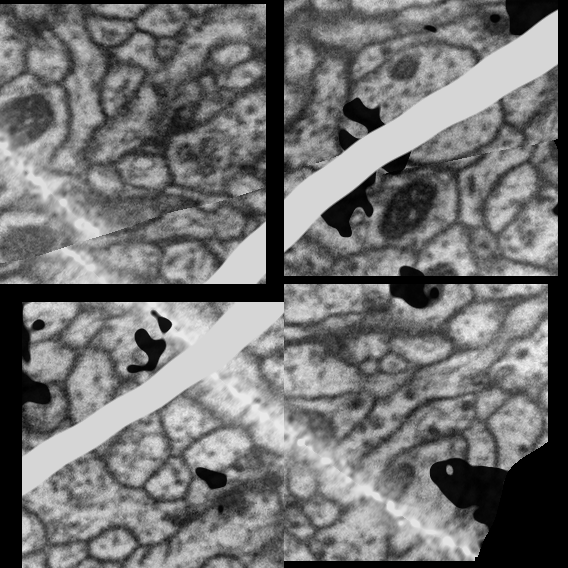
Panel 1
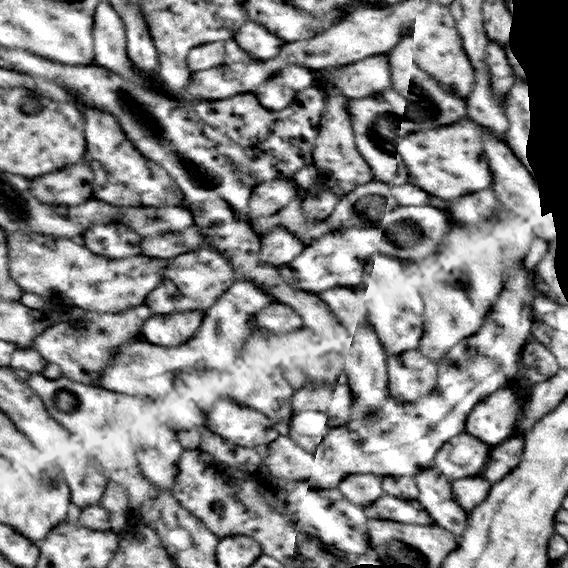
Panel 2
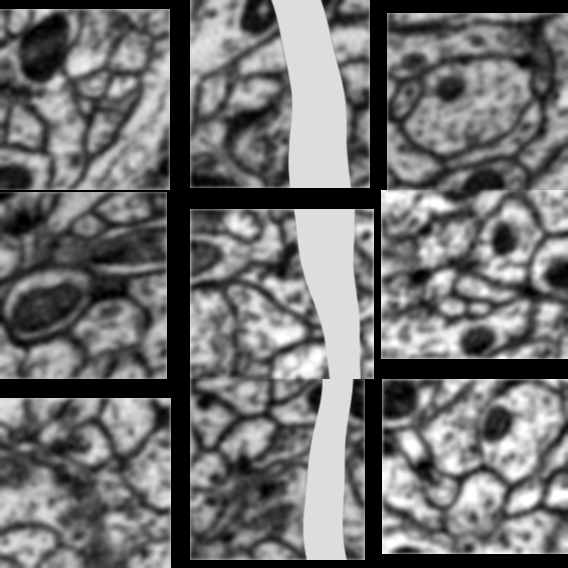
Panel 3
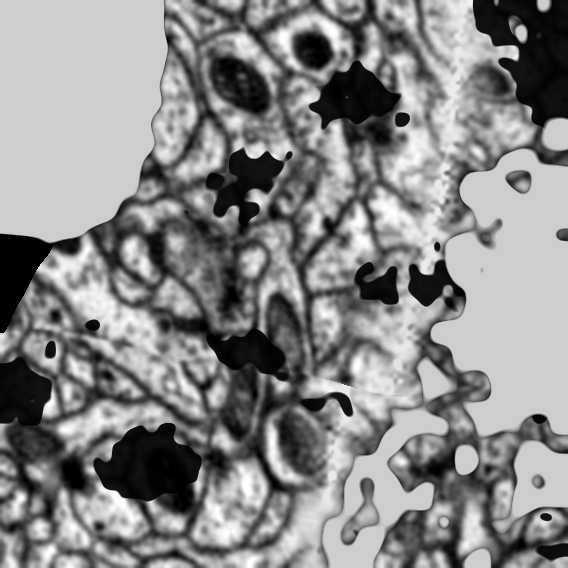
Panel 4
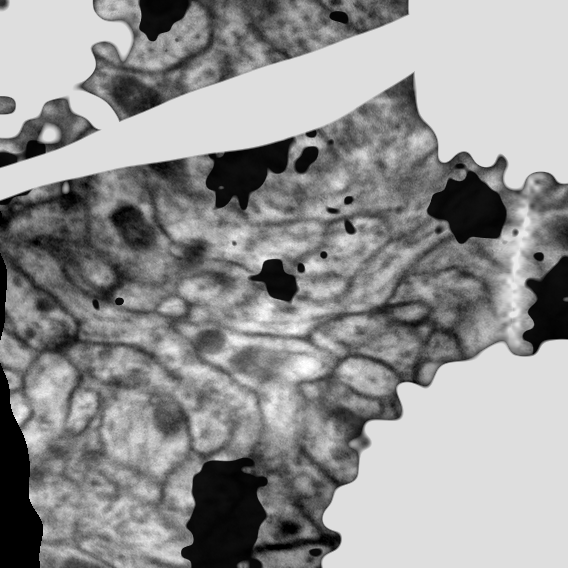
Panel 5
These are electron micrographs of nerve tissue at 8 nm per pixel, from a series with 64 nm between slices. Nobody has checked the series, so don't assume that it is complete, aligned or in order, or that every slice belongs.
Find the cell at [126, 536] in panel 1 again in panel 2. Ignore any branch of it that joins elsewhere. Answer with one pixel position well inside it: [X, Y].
[362, 489]

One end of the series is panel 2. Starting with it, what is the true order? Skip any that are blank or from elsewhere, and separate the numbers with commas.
2, 5, 1, 4, 3

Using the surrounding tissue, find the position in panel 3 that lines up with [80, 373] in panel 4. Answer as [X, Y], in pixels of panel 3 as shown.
[114, 93]

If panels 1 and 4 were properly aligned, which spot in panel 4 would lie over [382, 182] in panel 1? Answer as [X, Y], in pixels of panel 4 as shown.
[212, 109]

